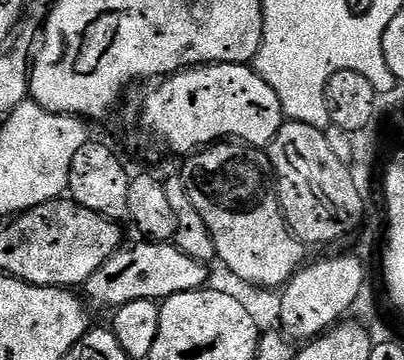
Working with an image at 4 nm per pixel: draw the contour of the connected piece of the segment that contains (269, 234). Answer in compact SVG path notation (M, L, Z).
M225 139L217 141L214 145L206 145L197 149L195 153L185 156L183 161L184 166L178 169L178 176L186 183L186 191L190 191L190 200L194 202L194 207L198 207L198 215L202 215L202 219L214 239L219 264L224 264L238 280L245 281L248 285L261 285L264 289L277 288L276 290L287 285L292 280L293 275L305 264L304 249L306 250L306 245L292 232L292 228L288 226L288 220L284 218L283 213L280 211L280 195L276 191L276 178L272 171L272 159L267 152L263 148L247 145L245 141L239 139Z

